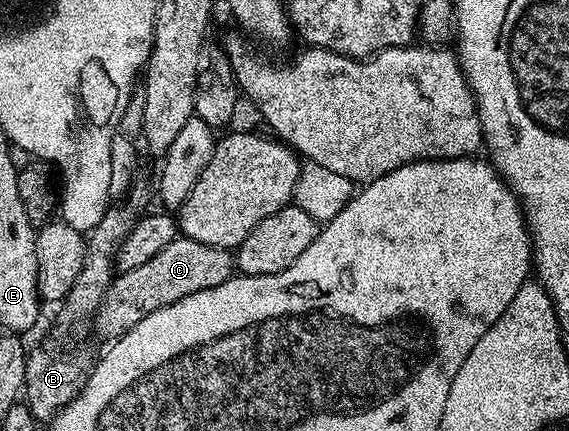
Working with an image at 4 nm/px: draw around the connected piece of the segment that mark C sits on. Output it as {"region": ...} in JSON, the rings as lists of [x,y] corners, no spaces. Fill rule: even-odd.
{"region":[[[185,237],[176,238],[172,245],[164,245],[152,261],[144,261],[144,265],[136,265],[136,269],[115,274],[96,312],[98,331],[109,337],[122,335],[144,321],[148,313],[172,305],[192,293],[200,293],[200,289],[212,289],[232,278],[235,271],[235,256],[227,248],[200,245],[200,241]]]}

